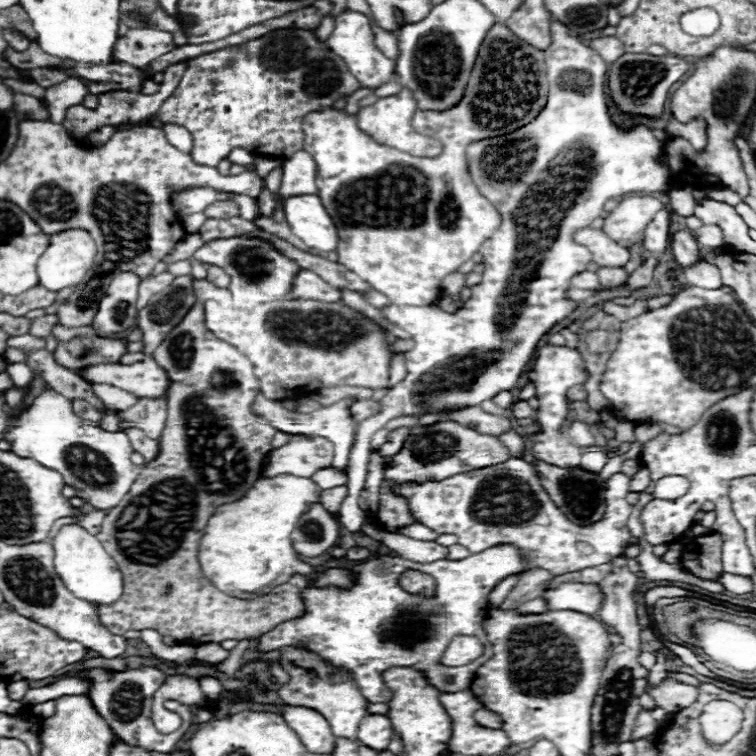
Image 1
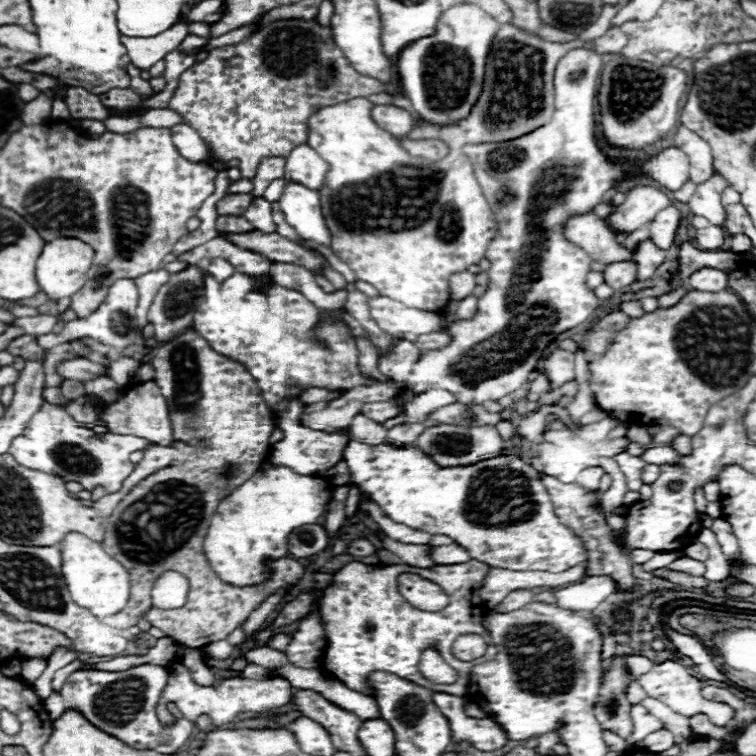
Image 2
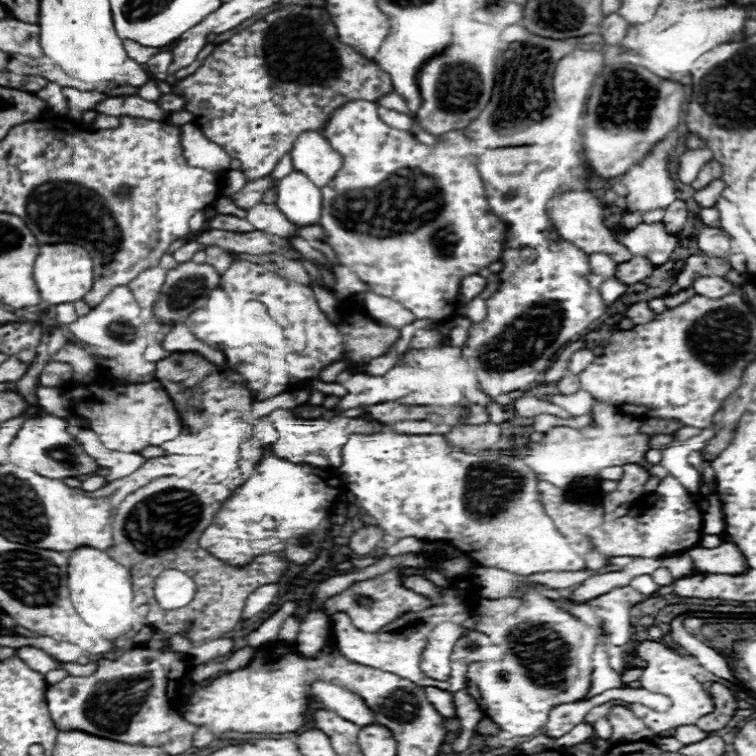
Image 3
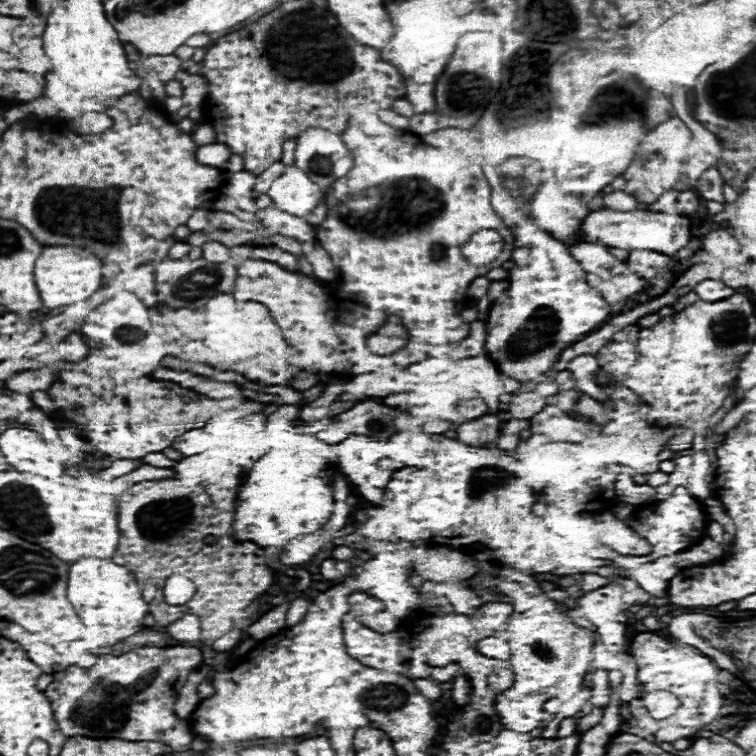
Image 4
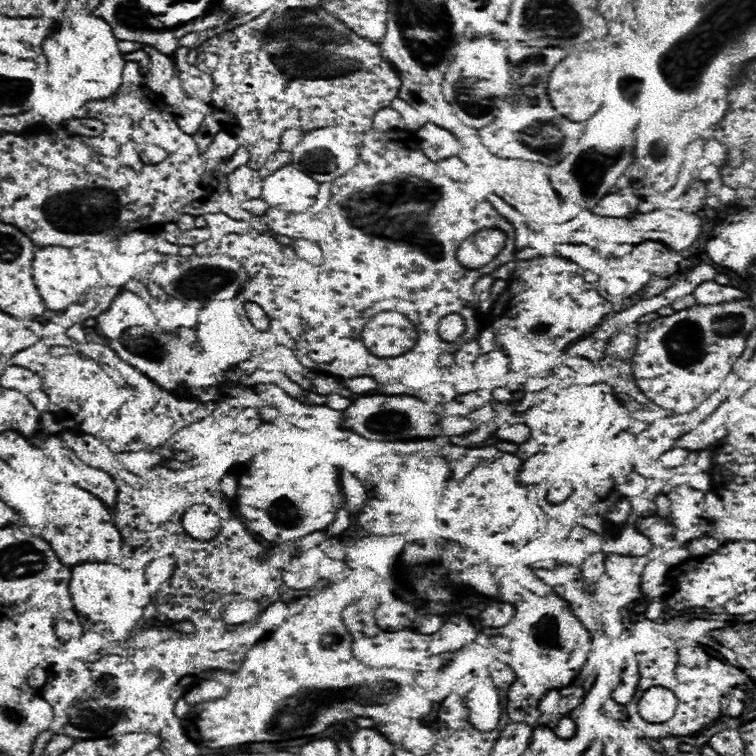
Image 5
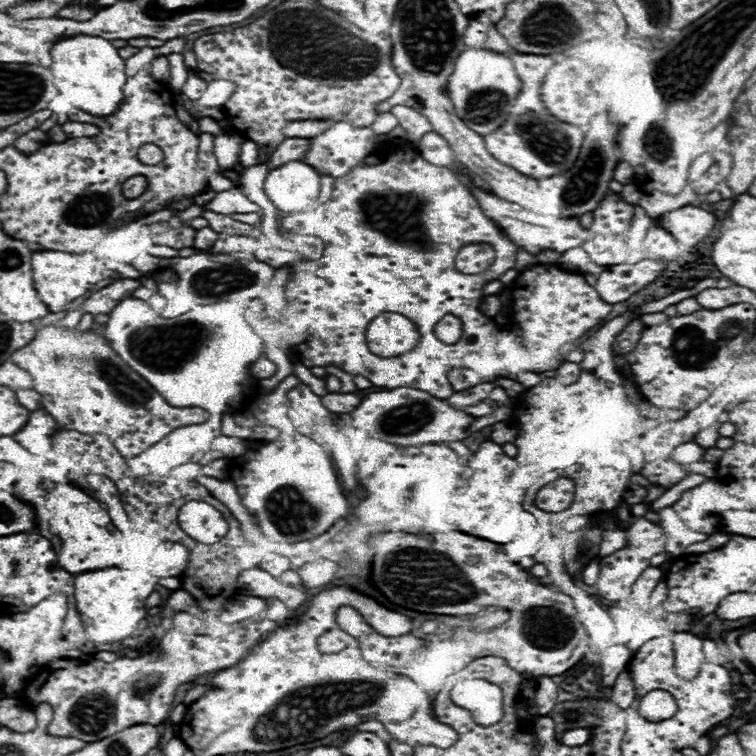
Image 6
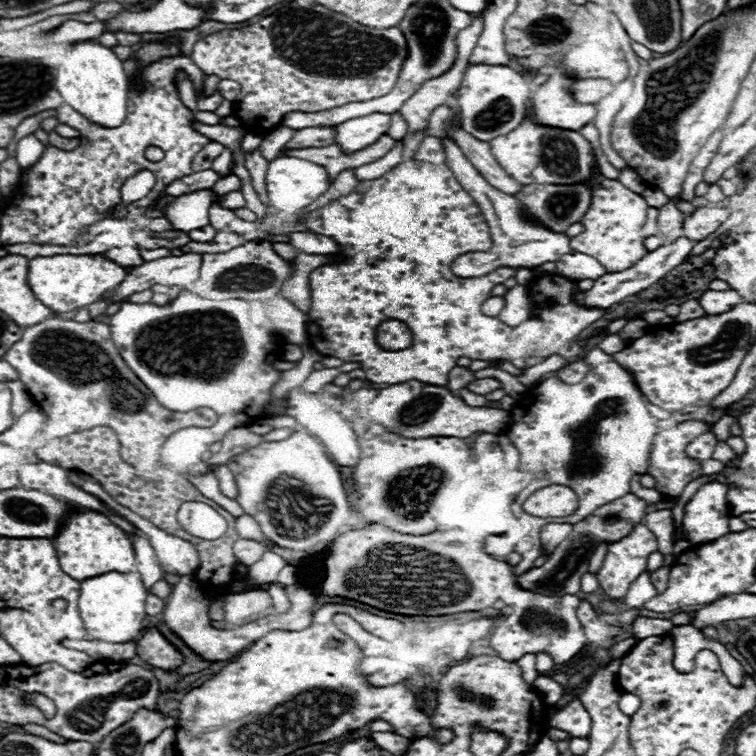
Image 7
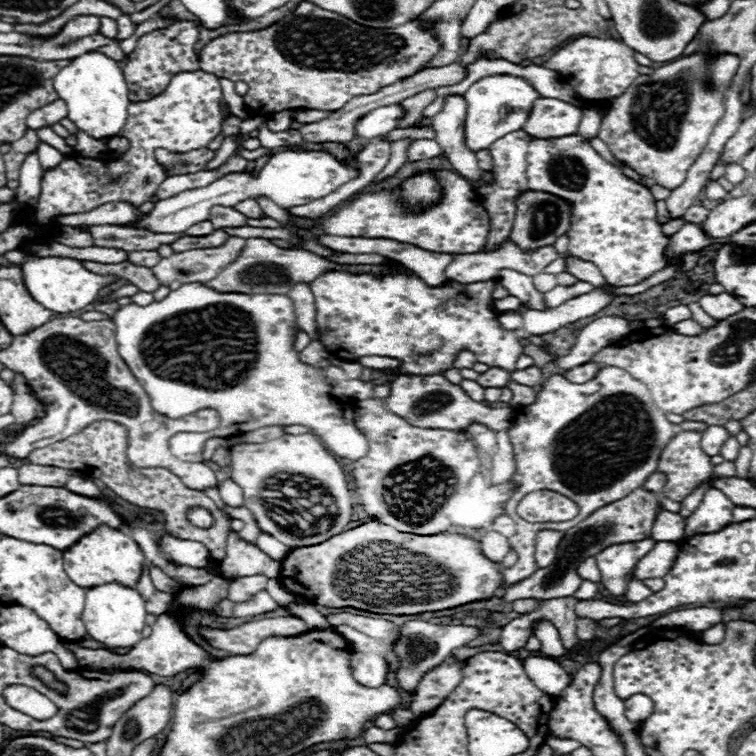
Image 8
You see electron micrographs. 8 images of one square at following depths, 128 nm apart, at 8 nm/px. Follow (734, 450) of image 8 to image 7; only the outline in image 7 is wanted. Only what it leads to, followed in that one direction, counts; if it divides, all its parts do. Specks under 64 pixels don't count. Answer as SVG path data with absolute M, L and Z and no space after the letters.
M718 442L716 448L714 448L714 456L712 458L726 464L726 462L732 462L736 458L736 454L734 454L734 450L726 442Z

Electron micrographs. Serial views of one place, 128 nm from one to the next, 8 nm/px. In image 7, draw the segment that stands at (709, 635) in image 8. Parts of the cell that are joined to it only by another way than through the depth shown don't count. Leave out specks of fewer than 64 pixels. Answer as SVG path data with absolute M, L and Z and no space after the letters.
M710 640L708 648L710 648L712 652L716 652L716 654L718 654L718 658L720 658L720 664L722 664L722 670L724 670L726 678L728 678L732 684L740 686L740 684L742 684L742 674L744 674L744 670L742 670L742 666L740 666L740 662L738 662L736 658L732 658L732 656L730 656L730 652L726 650L726 646L724 646L724 644L720 644L718 640Z

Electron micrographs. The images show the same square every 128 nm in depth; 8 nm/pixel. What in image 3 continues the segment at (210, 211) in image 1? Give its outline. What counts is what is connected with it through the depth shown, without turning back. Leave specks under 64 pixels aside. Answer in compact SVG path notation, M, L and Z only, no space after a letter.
M264 176L264 178L260 178L260 180L248 182L240 192L236 192L236 194L230 196L230 198L234 200L234 204L236 204L238 208L248 210L248 208L256 206L256 204L260 202L260 198L262 198L270 188L274 188L274 184L276 184L276 182L274 182L270 176Z

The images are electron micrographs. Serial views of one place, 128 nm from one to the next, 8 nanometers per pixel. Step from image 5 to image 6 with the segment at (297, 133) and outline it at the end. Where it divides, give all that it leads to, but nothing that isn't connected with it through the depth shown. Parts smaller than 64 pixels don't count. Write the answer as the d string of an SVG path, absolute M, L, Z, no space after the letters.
M296 120L288 122L284 128L284 136L318 136L328 130L328 120Z

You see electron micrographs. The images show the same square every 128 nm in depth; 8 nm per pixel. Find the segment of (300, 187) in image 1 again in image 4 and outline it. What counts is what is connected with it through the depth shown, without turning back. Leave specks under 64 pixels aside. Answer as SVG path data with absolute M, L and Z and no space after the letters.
M310 128L296 138L294 164L310 174L316 184L328 188L350 172L352 154L340 134L332 134L324 128Z

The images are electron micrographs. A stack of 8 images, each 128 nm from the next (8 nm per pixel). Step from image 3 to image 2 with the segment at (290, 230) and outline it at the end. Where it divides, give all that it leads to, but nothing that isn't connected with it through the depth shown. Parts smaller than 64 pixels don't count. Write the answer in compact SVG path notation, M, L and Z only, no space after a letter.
M254 198L250 208L244 212L244 218L252 222L256 230L262 232L276 232L276 224L272 220L272 206L264 198Z

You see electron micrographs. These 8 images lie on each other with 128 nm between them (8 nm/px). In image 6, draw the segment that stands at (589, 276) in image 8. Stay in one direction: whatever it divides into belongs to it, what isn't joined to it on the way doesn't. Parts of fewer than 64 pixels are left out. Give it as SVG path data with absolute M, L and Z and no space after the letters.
M572 248L568 252L562 254L562 258L558 260L558 264L566 270L572 270L572 272L578 272L578 274L594 274L594 276L600 276L600 272L604 272L604 268L592 264L588 260L588 254L582 250L582 248Z

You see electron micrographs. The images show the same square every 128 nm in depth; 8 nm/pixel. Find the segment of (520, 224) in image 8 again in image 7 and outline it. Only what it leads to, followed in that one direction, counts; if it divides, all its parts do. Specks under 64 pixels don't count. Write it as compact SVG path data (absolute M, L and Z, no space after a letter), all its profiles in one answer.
M530 184L514 194L522 208L530 208L536 224L552 232L564 232L574 222L580 222L590 206L592 192L584 184L556 186L556 184Z

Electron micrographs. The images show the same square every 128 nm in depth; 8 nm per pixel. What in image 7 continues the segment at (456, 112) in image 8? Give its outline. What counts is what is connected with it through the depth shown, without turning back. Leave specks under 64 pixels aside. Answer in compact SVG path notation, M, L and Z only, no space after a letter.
M442 138L442 144L444 144L444 152L448 156L446 166L454 172L456 180L460 180L462 188L470 192L470 196L476 200L476 204L480 204L480 210L484 212L484 218L486 218L486 222L490 226L490 234L492 234L492 248L490 250L472 252L470 258L456 258L454 264L450 264L450 268L456 276L478 278L478 276L490 274L496 268L534 270L546 262L556 262L556 260L560 260L560 256L564 256L564 252L570 252L570 238L566 234L554 234L554 232L548 232L546 228L540 228L540 226L524 220L524 216L520 212L520 200L492 188L480 176L480 172L472 166L472 162L464 156L460 146L452 138Z

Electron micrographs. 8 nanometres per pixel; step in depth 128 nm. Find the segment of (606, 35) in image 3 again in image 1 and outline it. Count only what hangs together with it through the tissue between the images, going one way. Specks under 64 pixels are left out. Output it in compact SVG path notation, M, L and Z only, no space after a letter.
M604 36L604 38L596 38L592 42L588 42L608 64L616 62L622 54L624 54L624 46L616 36Z

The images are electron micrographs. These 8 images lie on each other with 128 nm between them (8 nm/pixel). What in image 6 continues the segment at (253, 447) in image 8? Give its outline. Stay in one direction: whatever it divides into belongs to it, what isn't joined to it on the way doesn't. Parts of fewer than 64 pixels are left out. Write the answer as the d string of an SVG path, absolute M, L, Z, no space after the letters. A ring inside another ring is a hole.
M294 430L284 432L274 442L258 446L256 450L242 456L242 464L232 474L232 482L240 494L242 504L254 516L258 528L264 532L268 530L268 534L272 532L282 534L282 542L302 542L302 540L312 540L316 536L322 536L336 524L336 520L346 518L350 512L350 504L344 496L344 490L340 488L334 464L324 452L324 448L312 438L306 438ZM282 486L296 488L298 494L302 496L302 502L308 502L310 508L316 512L316 518L294 520L290 512L286 522L274 522L268 510L268 496Z

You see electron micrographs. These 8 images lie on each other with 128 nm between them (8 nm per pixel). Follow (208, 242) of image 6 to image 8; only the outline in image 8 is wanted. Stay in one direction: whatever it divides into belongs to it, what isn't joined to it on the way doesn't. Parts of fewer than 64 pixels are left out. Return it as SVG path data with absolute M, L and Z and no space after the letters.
M204 220L204 222L188 228L188 236L206 236L206 234L212 234L212 232L214 232L214 226L212 226L210 220Z

